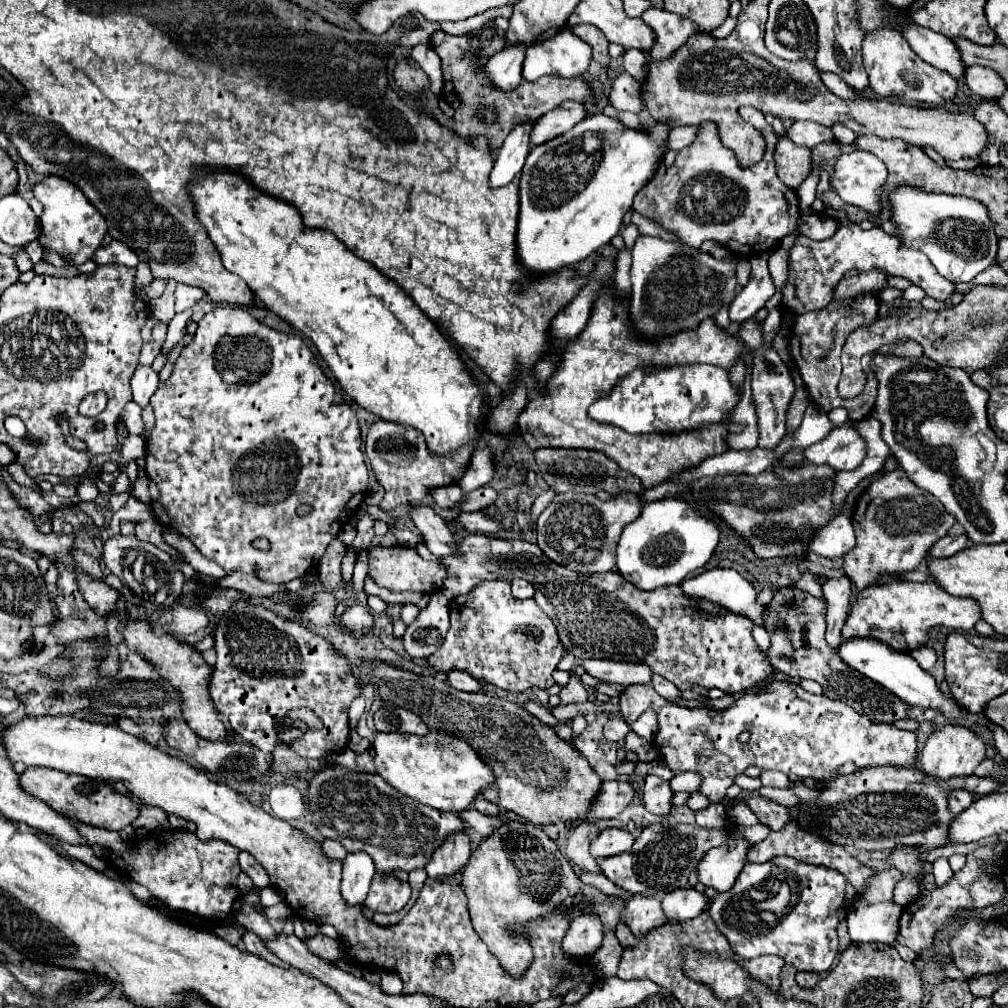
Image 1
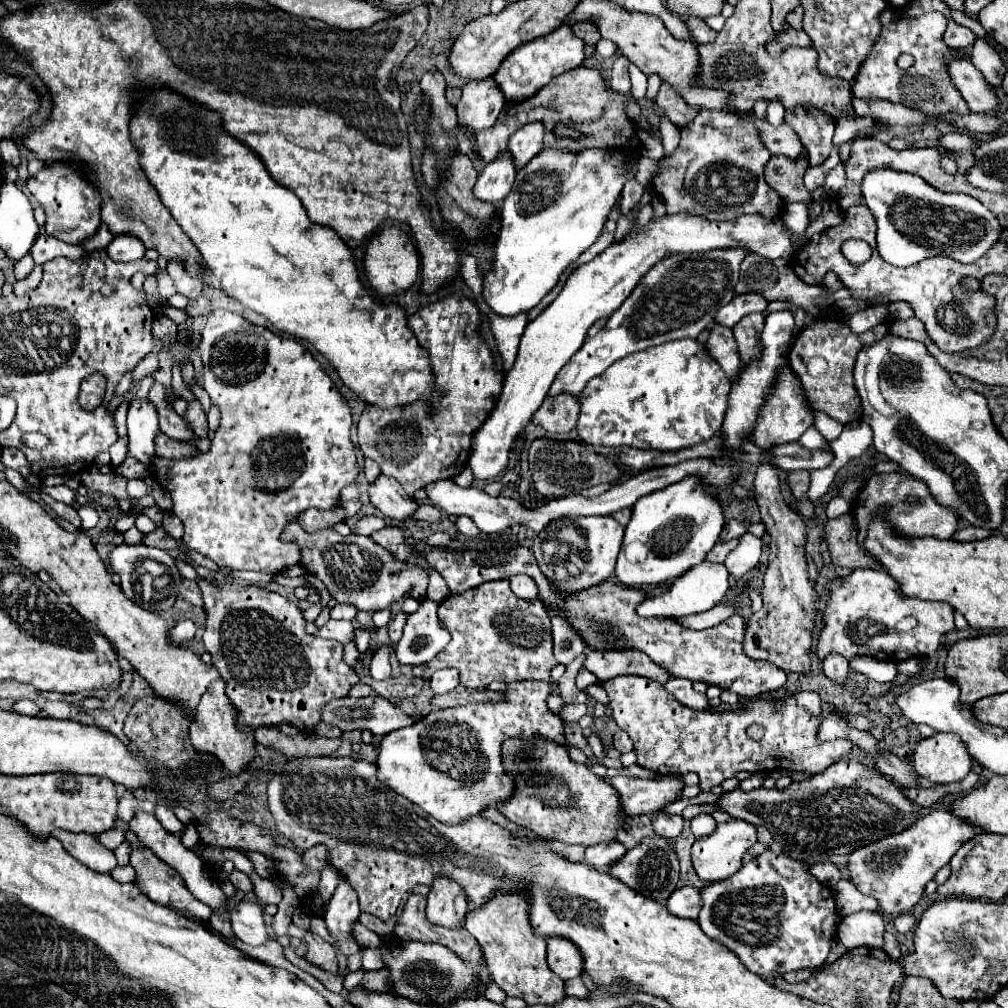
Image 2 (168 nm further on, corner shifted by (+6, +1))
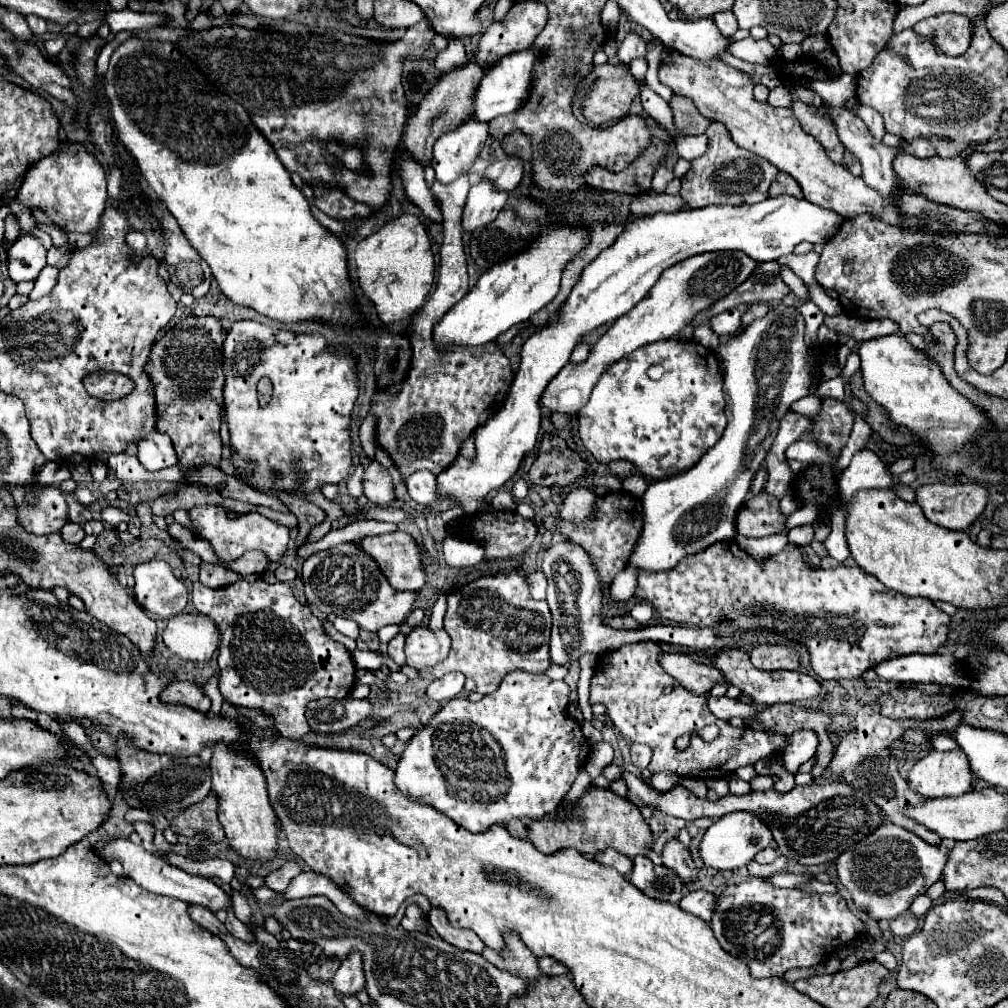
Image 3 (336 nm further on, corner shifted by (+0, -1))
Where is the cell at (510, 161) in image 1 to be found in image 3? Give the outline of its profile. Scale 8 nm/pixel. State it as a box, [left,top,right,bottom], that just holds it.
[463,179,507,233]

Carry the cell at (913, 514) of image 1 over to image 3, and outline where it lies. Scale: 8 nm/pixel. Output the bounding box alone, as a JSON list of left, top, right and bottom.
[915,483,987,531]

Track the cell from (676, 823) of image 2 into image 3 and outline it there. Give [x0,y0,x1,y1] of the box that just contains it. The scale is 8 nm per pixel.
[663,837,699,883]

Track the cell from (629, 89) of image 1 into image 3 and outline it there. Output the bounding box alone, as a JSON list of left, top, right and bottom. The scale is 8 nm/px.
[617,33,647,67]

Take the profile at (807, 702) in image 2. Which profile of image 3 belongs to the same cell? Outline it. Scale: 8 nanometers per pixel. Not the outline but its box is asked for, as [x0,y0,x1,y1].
[785,729,819,773]

